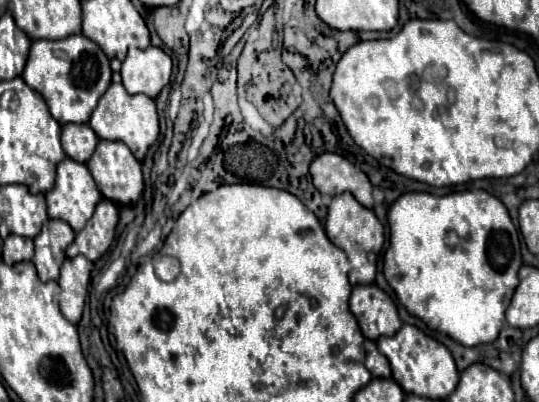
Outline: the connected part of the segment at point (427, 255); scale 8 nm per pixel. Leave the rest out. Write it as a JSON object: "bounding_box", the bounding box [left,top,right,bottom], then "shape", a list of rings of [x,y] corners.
{"bounding_box":[383,190,523,346],"shape":[[[485,190],[433,196],[407,192],[389,208],[389,248],[383,258],[383,274],[399,302],[411,316],[423,320],[431,330],[447,334],[461,346],[489,344],[499,336],[511,292],[519,284],[517,272],[523,266],[519,234],[503,202]]]}

